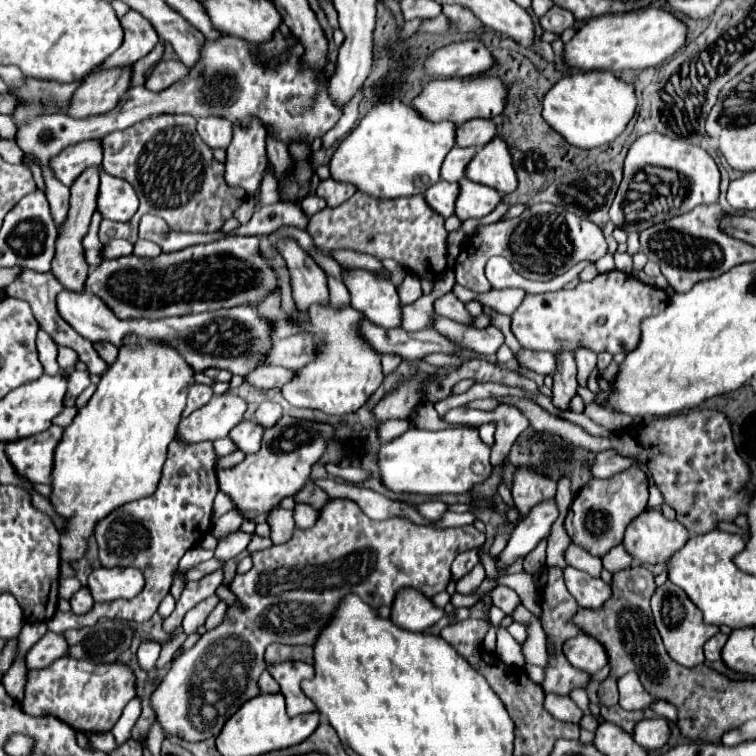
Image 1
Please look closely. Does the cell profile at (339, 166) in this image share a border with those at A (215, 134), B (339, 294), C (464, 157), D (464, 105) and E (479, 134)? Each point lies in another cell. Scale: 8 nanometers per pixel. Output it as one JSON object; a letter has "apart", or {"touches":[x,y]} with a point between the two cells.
{"A":"apart","B":"apart","C":{"touches":[443,162]},"D":{"touches":[428,119]},"E":{"touches":[454,134]}}

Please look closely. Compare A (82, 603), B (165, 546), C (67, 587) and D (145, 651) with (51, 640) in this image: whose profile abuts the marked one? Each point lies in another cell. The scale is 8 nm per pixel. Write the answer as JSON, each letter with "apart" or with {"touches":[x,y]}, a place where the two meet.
{"A":"apart","B":{"touches":[55,632]},"C":"apart","D":"apart"}

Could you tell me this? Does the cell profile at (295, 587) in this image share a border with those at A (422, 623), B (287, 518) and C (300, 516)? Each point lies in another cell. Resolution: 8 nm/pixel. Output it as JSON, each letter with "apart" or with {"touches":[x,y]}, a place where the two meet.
{"A":{"touches":[413,589]},"B":{"touches":[287,540]},"C":{"touches":[310,525]}}

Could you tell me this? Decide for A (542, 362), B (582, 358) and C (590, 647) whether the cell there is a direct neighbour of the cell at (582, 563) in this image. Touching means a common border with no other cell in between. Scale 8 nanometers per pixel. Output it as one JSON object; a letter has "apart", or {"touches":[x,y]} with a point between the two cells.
{"A":"apart","B":"apart","C":"apart"}

